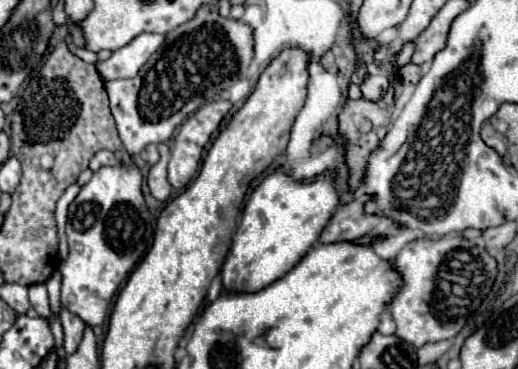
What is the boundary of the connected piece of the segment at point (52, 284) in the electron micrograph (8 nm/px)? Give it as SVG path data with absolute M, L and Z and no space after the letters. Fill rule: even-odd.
M55 271L47 281L47 291L49 291L49 299L51 299L51 311L53 313L59 313L61 309L61 303L59 303L59 293L61 293L61 273Z

